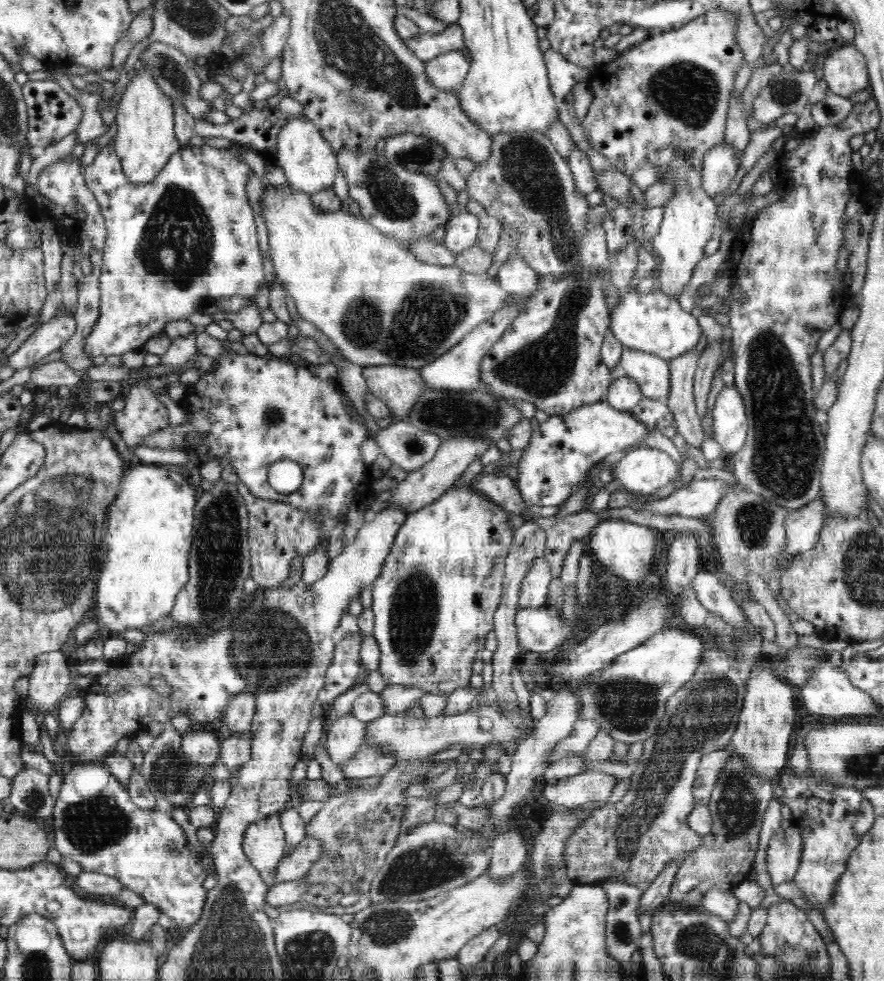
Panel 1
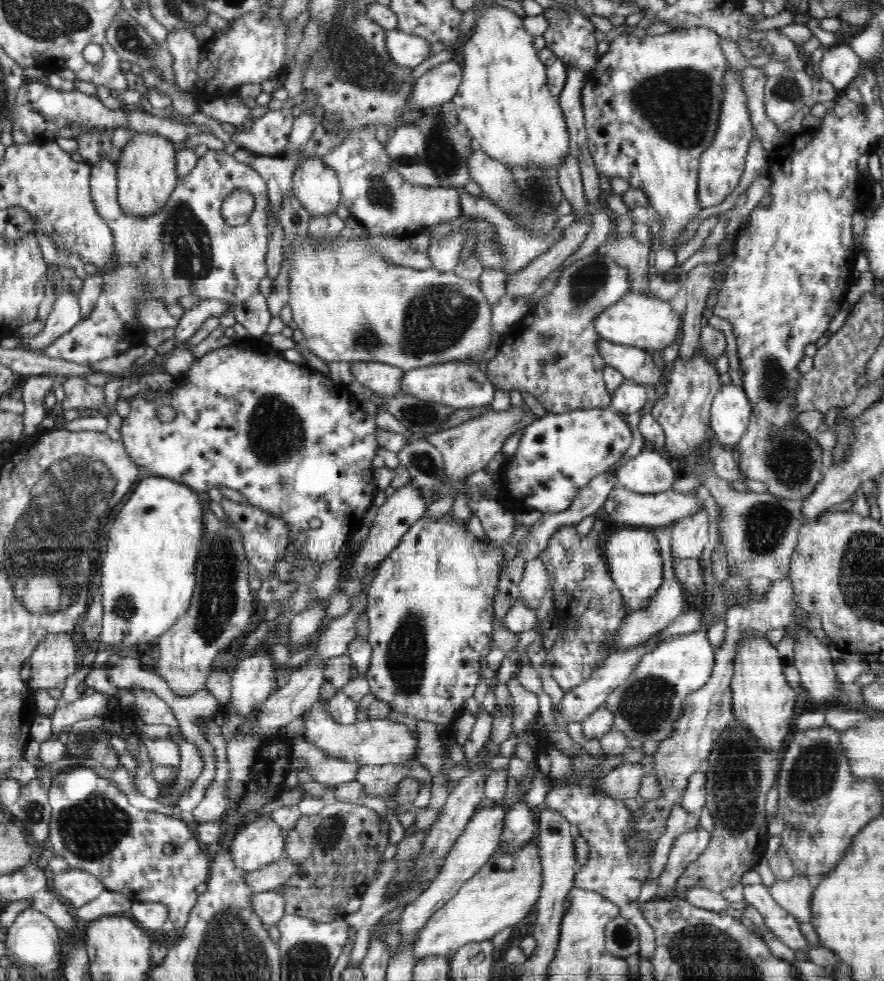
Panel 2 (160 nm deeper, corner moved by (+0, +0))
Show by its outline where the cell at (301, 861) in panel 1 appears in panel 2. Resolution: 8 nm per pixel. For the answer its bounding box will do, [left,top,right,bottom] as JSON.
[243,856,296,893]

